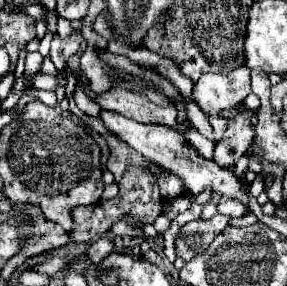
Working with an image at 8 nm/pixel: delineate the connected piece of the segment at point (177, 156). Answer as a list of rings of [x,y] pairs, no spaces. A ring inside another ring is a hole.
[[[101,110],[101,120],[105,122],[109,132],[117,134],[133,150],[137,150],[147,160],[151,160],[151,162],[171,170],[175,176],[179,176],[191,194],[199,194],[199,192],[211,188],[213,192],[219,192],[223,198],[233,198],[243,204],[249,202],[249,198],[251,198],[249,182],[243,182],[231,170],[225,170],[225,168],[217,166],[213,160],[201,156],[197,150],[191,148],[191,144],[185,140],[185,136],[179,130],[163,126],[163,124],[141,124],[141,122],[135,122],[131,118],[125,118],[125,116],[121,116],[117,112],[109,112],[109,110]]]

